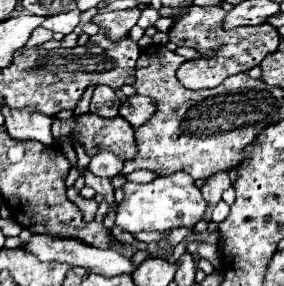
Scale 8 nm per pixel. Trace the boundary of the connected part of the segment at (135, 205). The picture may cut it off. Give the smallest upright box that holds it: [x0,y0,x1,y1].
[116,173,206,233]

